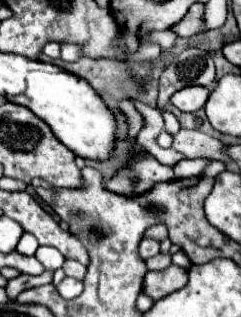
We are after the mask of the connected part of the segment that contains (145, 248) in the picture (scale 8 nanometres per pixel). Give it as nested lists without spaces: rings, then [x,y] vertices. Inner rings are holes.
[[[142,239],[142,243],[140,243],[140,255],[142,255],[142,259],[148,259],[148,257],[154,257],[154,255],[158,255],[160,253],[160,243],[156,241],[156,239]]]

